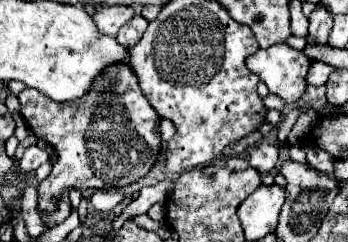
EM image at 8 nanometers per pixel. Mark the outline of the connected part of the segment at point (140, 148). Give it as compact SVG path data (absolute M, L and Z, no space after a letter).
M116 65L116 69L108 69L100 81L92 87L90 95L84 95L80 101L64 101L56 103L42 93L36 93L36 89L24 89L20 95L20 113L28 127L34 131L38 139L44 139L52 145L56 153L56 163L52 165L50 175L38 185L37 208L50 213L58 207L58 201L62 197L62 191L68 187L76 189L122 189L140 177L144 177L152 165L156 163L158 149L160 149L160 135L158 135L158 123L160 117L152 109L152 105L144 99L140 93L140 85L136 81L136 75L130 71L130 65Z

